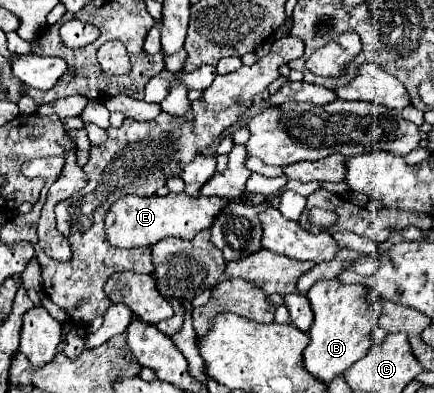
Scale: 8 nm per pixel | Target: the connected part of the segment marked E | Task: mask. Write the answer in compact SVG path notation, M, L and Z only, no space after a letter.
M169 193L167 197L133 197L133 195L125 195L121 197L117 203L111 205L111 209L107 211L105 217L105 233L111 245L115 247L135 247L135 243L157 243L165 237L181 237L181 239L193 239L199 231L209 229L217 217L217 213L221 213L221 209L225 209L225 205L229 205L231 201L237 199L229 199L229 197L189 197L185 193Z

